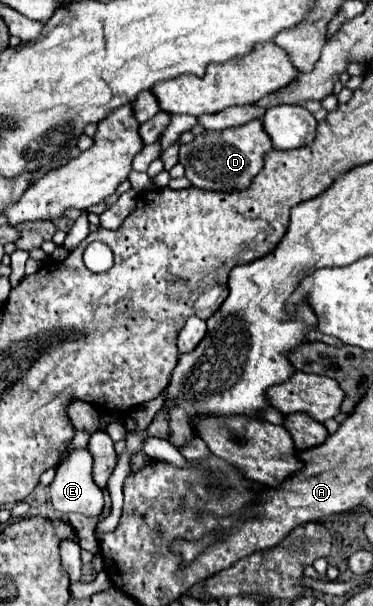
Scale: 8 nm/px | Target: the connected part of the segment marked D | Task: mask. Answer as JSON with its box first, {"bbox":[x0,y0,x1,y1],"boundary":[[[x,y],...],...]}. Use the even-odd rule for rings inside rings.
{"bbox":[180,120,274,192],"boundary":[[[250,120],[244,126],[202,132],[190,144],[180,146],[180,164],[186,168],[190,184],[198,190],[238,192],[252,184],[252,178],[264,168],[264,156],[270,150],[274,150],[274,144],[266,136],[262,120]]]}

